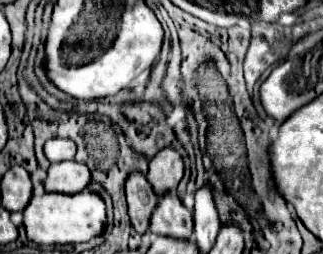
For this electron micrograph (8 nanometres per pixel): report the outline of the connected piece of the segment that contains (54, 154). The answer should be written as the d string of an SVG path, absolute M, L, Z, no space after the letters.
M49 139L43 151L51 163L59 163L59 161L75 157L75 143L69 139Z

